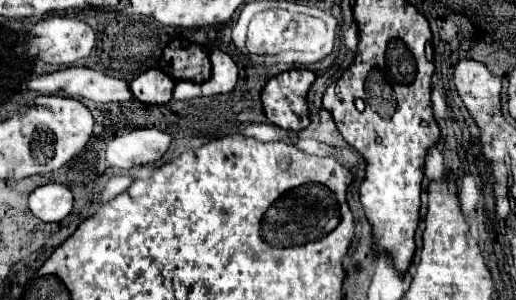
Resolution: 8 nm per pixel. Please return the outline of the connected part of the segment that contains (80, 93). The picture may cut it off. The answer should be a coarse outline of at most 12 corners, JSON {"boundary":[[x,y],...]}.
{"boundary":[[90,68],[32,78],[38,94],[102,104],[126,102],[126,80]]}

